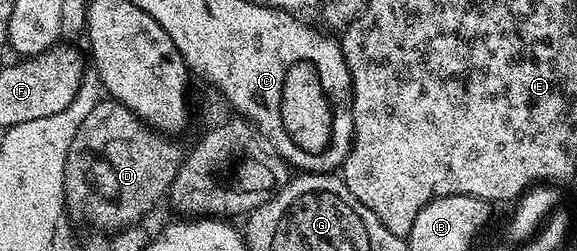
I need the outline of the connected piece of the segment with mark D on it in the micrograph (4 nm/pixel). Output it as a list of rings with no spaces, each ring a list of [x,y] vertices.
[[[101,100],[91,109],[82,126],[74,132],[74,140],[70,140],[64,173],[64,197],[67,205],[84,214],[86,221],[93,222],[93,227],[104,232],[117,232],[137,225],[155,208],[156,201],[167,195],[178,168],[184,163],[185,151],[180,151],[179,144],[172,138],[175,137],[143,122],[121,102]]]

